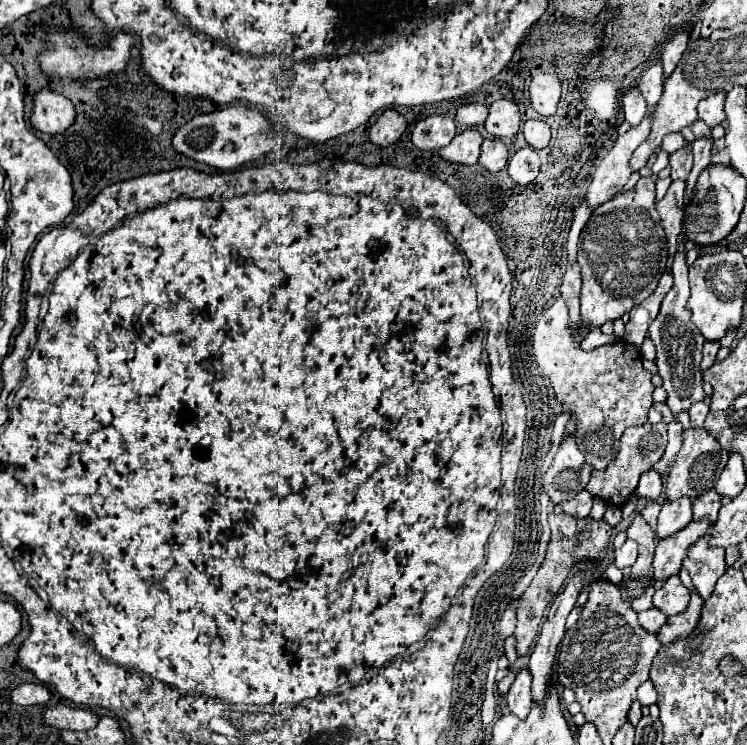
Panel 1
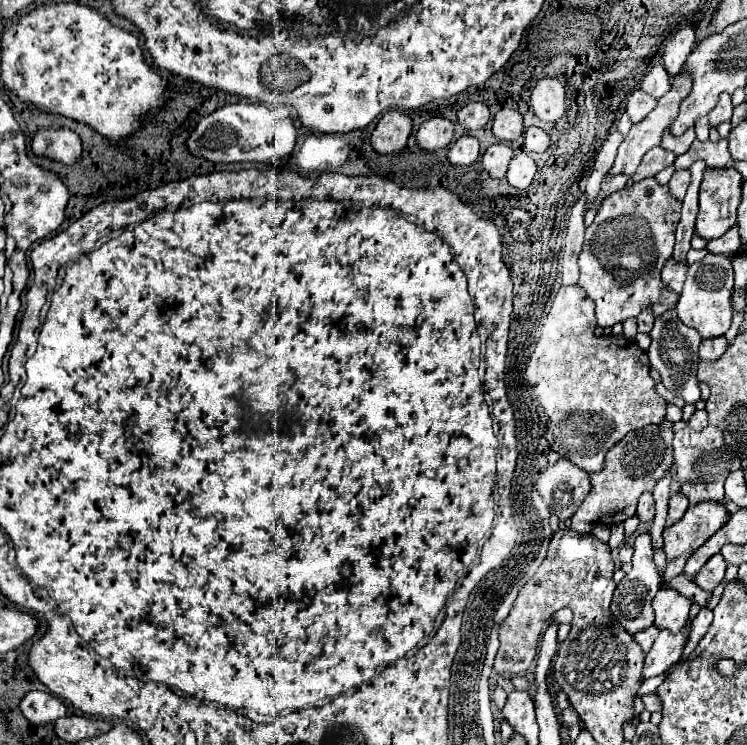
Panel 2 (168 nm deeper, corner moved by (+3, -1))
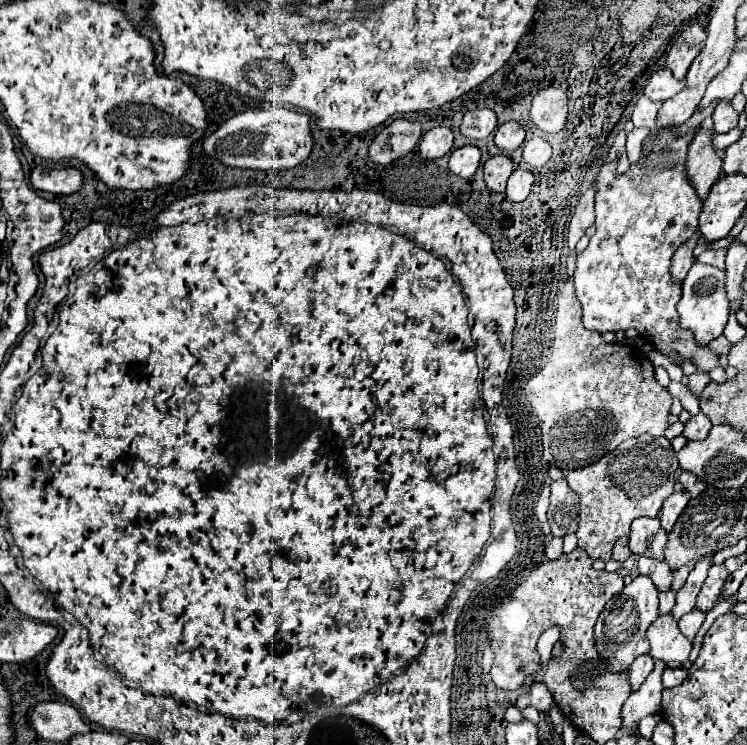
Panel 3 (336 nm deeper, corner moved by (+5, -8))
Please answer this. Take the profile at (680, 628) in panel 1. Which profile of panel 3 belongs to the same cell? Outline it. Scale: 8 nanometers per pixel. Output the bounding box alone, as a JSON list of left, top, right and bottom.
[623,661,667,729]

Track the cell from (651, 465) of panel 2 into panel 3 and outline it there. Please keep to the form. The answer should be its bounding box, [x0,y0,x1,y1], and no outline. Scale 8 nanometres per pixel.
[567,435,677,559]

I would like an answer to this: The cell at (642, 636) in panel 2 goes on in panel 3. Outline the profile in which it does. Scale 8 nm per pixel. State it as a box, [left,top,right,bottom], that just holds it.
[629,653,655,691]

